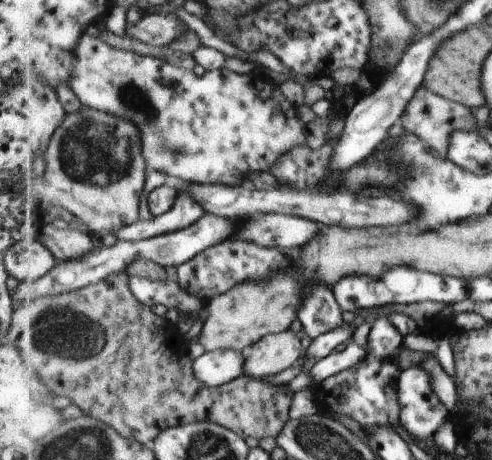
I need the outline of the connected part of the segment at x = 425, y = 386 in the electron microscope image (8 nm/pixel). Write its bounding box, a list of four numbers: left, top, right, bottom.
[397,366,451,440]

